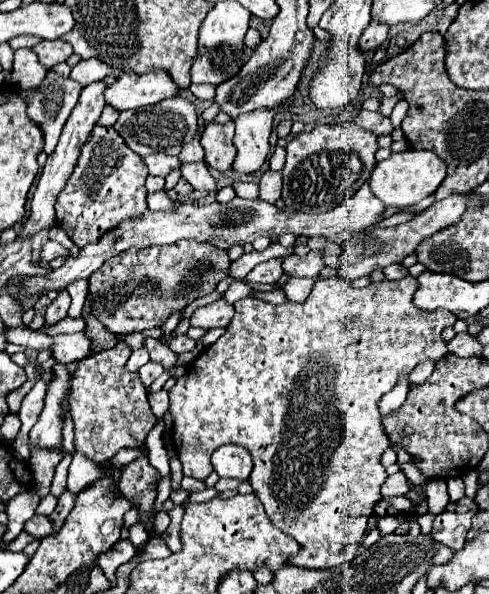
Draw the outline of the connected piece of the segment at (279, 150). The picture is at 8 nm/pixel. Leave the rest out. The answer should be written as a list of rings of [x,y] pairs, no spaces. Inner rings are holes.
[[[277,145],[274,153],[269,160],[269,167],[274,171],[281,171],[285,164],[286,151],[283,147]]]

